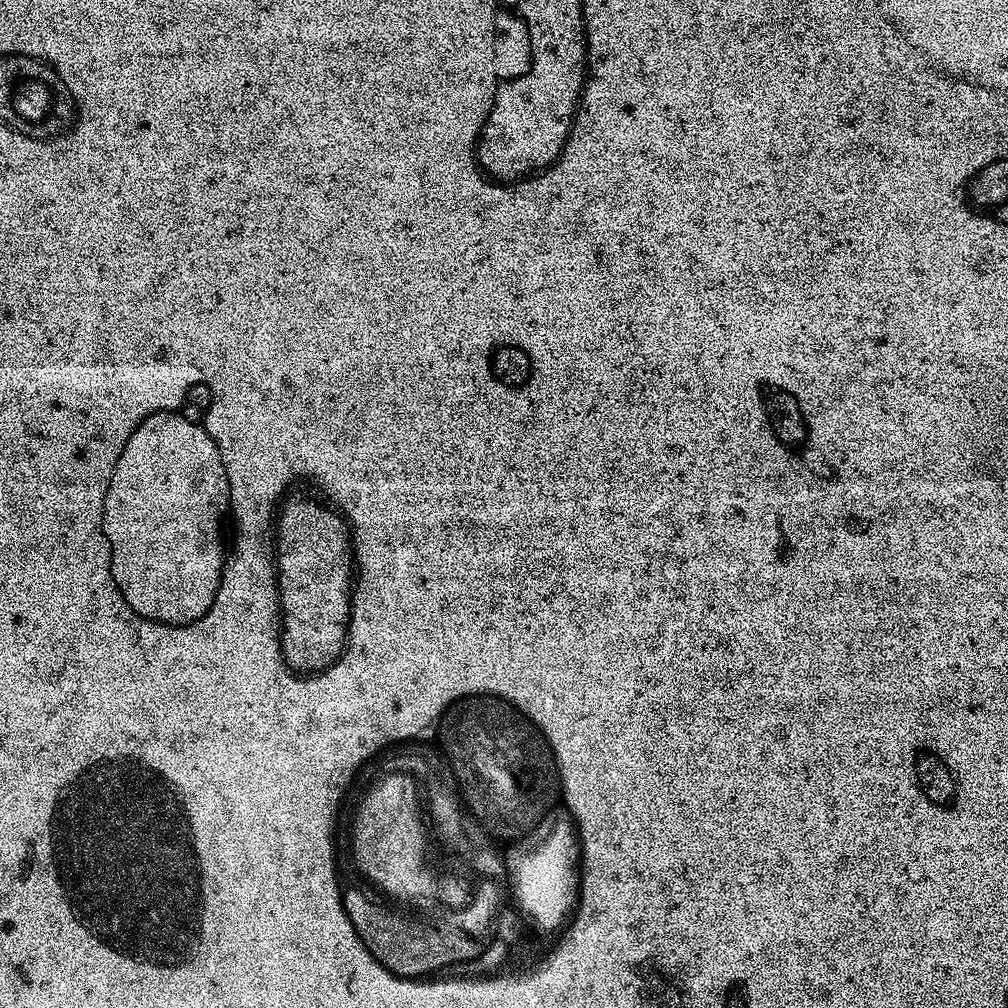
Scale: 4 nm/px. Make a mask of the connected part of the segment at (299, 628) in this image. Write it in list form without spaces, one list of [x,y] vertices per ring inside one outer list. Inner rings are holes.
[[[296,476],[284,484],[283,488],[267,501],[272,507],[268,512],[268,556],[272,556],[272,592],[276,592],[282,605],[282,647],[284,650],[284,663],[297,674],[315,674],[323,672],[340,659],[340,653],[346,647],[348,634],[348,617],[350,615],[350,593],[354,587],[354,557],[352,554],[352,538],[350,529],[343,516],[332,507],[329,502],[327,489],[308,476]]]

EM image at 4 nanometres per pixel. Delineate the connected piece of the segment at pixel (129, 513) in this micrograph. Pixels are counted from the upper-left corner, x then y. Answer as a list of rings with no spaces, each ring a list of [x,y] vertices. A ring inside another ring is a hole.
[[[177,411],[171,412],[155,412],[155,414],[147,416],[146,419],[132,431],[130,438],[126,442],[126,446],[119,449],[115,455],[112,469],[111,480],[108,483],[108,494],[106,498],[106,518],[102,521],[102,530],[108,542],[130,542],[130,560],[114,560],[116,574],[115,576],[121,580],[122,589],[125,598],[130,603],[131,608],[139,616],[146,617],[148,620],[155,620],[157,623],[163,624],[188,624],[197,620],[208,612],[213,604],[214,598],[220,600],[220,592],[224,592],[224,576],[228,576],[228,564],[232,564],[232,556],[236,556],[236,544],[240,544],[240,520],[236,520],[236,504],[239,499],[235,497],[235,490],[230,487],[227,492],[206,492],[206,502],[190,502],[190,514],[174,514],[174,530],[160,530],[160,464],[221,464],[222,458],[220,452],[215,447],[215,442],[205,430],[201,423],[188,420],[180,415]],[[190,450],[196,450],[196,456],[200,456],[200,460],[194,460],[194,456],[186,456],[190,454]]]

